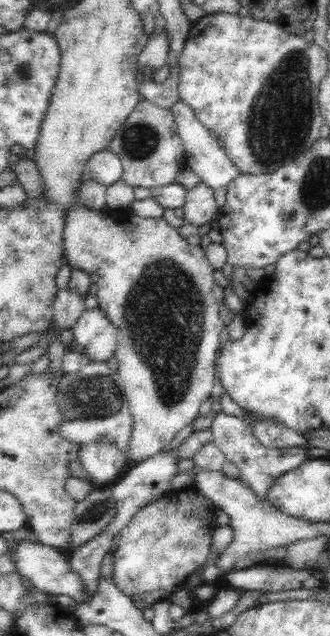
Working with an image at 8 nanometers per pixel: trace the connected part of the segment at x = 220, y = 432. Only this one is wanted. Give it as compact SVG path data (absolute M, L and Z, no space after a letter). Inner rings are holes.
M224 412L218 413L211 424L213 442L222 450L222 453L238 467L240 471L239 479L242 483L250 486L250 489L258 495L261 500L266 500L265 497L269 492L270 486L281 475L284 475L291 469L296 469L299 465L308 459L307 448L300 446L290 446L280 449L270 449L264 447L244 420L234 415L228 415Z

